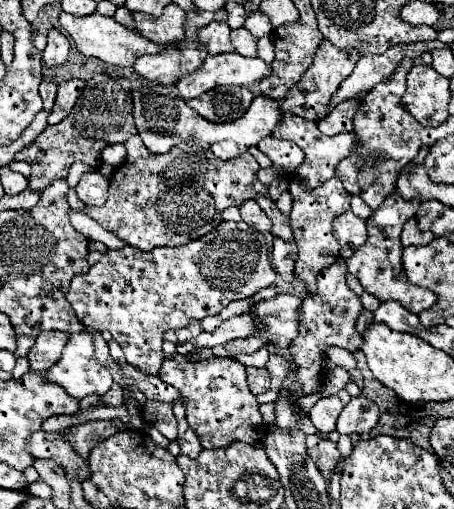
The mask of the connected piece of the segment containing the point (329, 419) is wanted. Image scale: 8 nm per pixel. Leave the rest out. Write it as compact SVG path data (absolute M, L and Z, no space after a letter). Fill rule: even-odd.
M329 395L329 397L321 397L313 409L309 411L309 419L311 423L321 431L321 433L329 433L335 429L335 421L339 417L343 409L343 403L337 395Z

